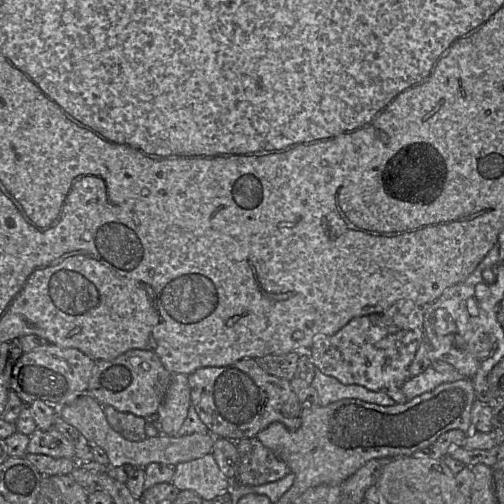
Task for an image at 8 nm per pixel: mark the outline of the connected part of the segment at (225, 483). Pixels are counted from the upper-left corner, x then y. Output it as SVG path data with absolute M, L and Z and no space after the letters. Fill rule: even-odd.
M212 453L174 467L171 483L178 490L192 490L202 499L213 500L229 491L230 480L219 469Z

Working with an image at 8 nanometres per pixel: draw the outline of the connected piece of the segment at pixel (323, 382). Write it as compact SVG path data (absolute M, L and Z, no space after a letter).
M317 368L312 386L315 388L318 406L326 407L342 399L358 399L380 406L396 404L384 391L374 392L360 385L344 385L337 379L324 375Z

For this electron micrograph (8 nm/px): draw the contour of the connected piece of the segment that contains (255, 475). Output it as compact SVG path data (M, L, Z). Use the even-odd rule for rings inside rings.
M257 437L234 442L239 454L239 468L234 479L237 483L257 486L275 482L290 473L289 467Z

